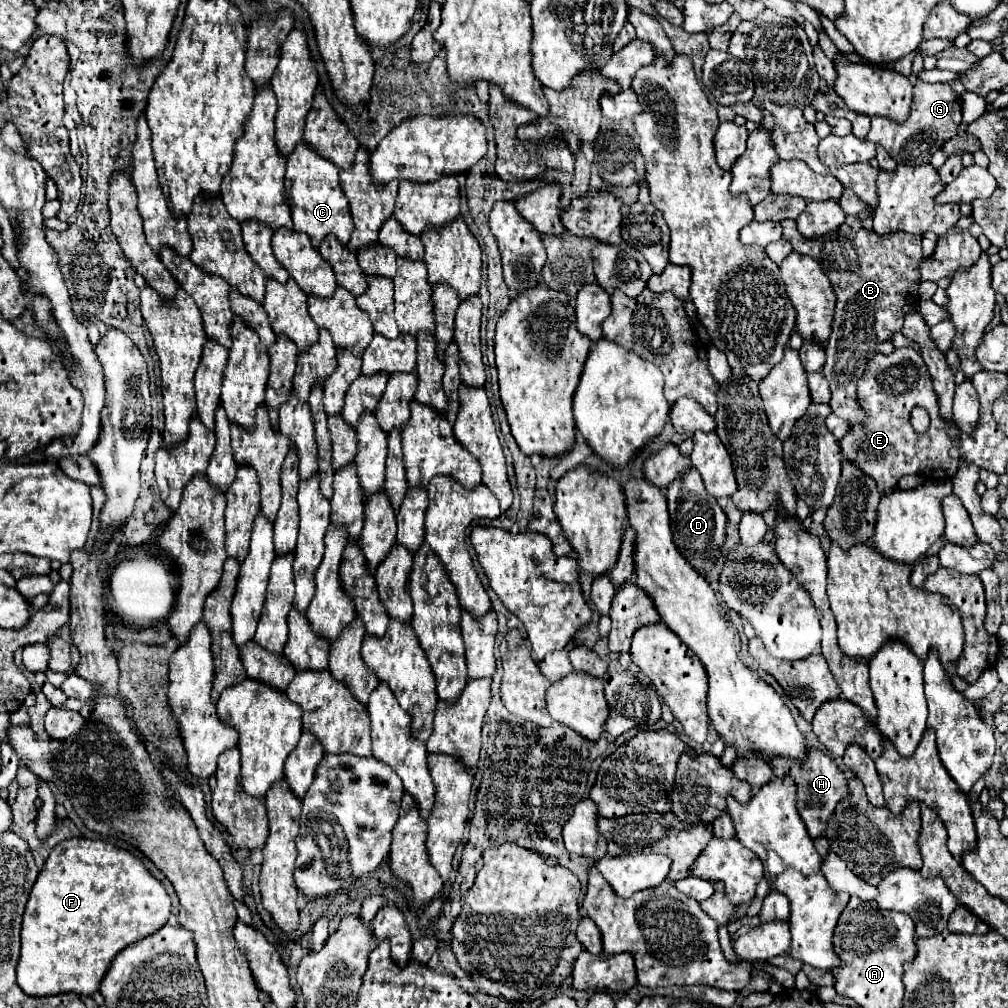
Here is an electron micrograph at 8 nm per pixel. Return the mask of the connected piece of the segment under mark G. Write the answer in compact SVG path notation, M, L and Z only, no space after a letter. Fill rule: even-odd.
M918 78L914 84L914 96L908 120L892 122L890 118L884 116L872 116L872 130L868 132L866 140L884 146L884 150L898 164L918 166L930 162L932 154L940 150L946 140L956 136L956 128L960 122L962 122L962 104L954 88L950 84L930 84Z

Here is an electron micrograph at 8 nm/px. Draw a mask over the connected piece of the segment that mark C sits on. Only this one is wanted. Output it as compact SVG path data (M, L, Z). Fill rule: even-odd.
M304 140L296 144L292 154L286 160L286 196L292 208L292 222L296 232L306 232L312 238L312 244L318 248L326 234L336 234L342 244L348 242L352 234L352 214L348 210L348 200L338 180L338 166L320 156Z

